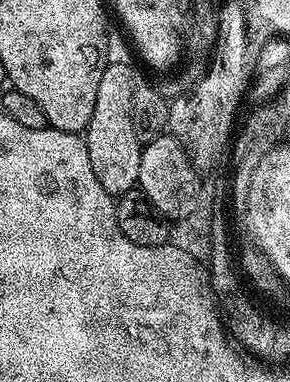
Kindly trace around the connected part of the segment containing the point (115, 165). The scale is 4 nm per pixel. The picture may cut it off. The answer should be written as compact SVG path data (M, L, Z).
M107 63L104 74L100 74L100 87L96 90L96 110L92 110L92 122L88 122L84 133L92 174L96 174L96 182L100 182L100 186L115 198L135 191L140 174L140 154L144 145L136 138L136 130L132 130L135 83L132 65Z

